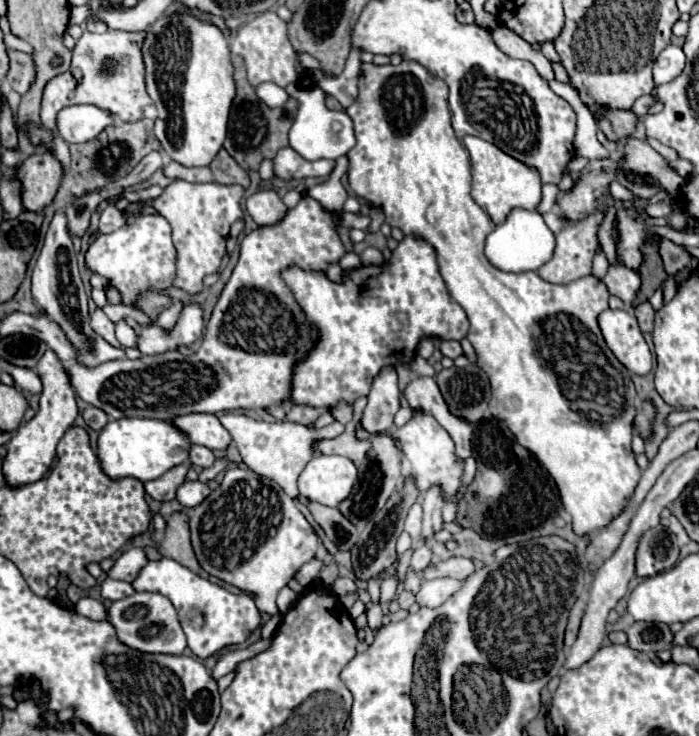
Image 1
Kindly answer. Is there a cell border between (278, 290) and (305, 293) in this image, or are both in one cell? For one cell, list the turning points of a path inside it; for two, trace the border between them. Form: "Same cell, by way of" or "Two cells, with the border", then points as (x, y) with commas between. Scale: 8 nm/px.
Two cells, with the border (305, 313), (303, 309), (300, 309), (300, 304), (296, 301), (295, 295), (284, 281), (282, 277), (284, 271)

